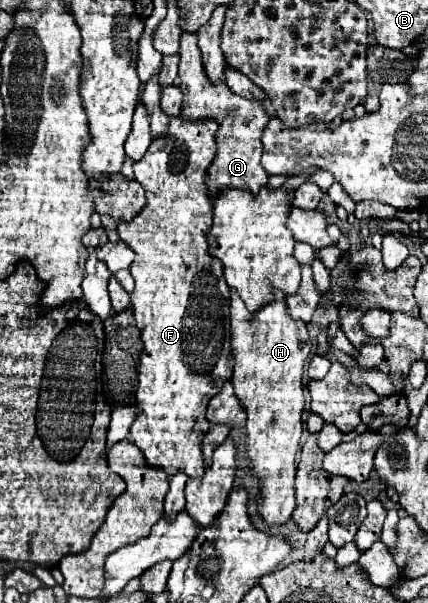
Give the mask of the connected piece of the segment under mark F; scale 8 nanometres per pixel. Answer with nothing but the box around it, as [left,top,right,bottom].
[117,118,231,478]

